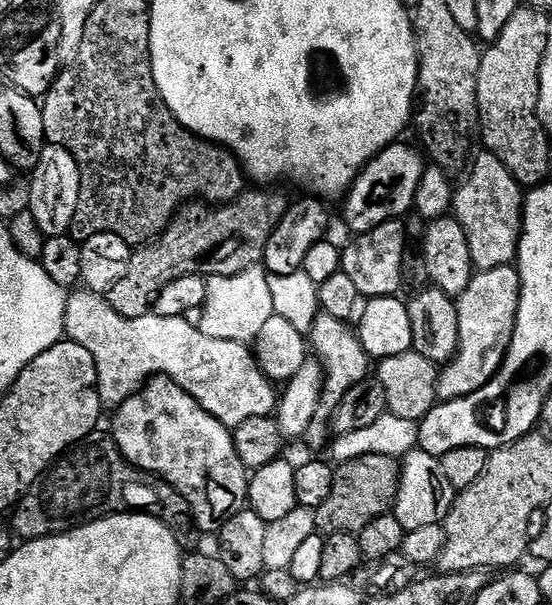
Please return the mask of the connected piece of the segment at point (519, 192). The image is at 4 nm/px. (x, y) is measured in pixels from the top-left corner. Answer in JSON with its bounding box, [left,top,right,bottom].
[452,151,524,271]

